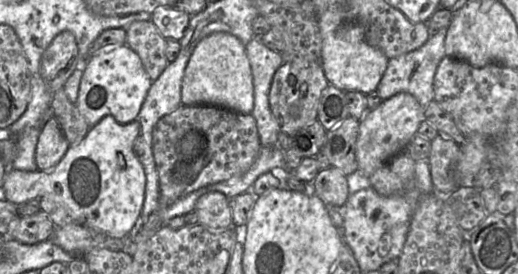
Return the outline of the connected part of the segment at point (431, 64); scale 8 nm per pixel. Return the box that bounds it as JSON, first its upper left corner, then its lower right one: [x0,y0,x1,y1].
[377,26,449,108]

